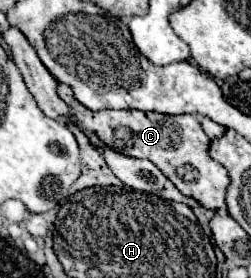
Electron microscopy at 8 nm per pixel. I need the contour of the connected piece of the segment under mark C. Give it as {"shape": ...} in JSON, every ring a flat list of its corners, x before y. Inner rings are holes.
{"shape":[[68,85,58,87,58,95,62,97,64,103,70,107,70,121,76,123,90,139,92,145,108,145,120,151,122,155,128,157,140,157,140,159,150,159,176,187,182,195,196,199,202,203,206,209,218,211,226,209,226,189,230,185,228,171,224,165,214,161,210,157,210,139,202,131,198,119,194,115,162,115,162,113,144,113,144,111,134,111,134,109,104,109,104,111,90,111,82,103,78,103,72,95,72,89],[118,133,128,133,118,135],[124,143,122,147,116,147]]}

